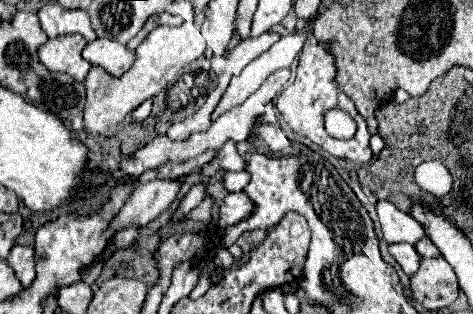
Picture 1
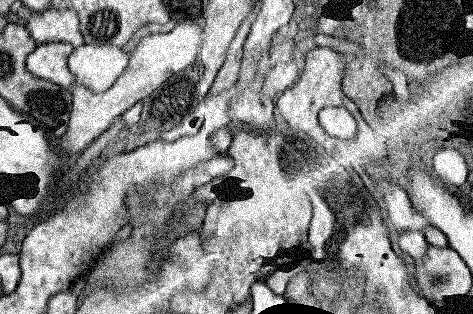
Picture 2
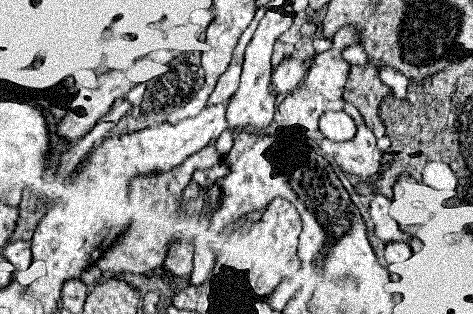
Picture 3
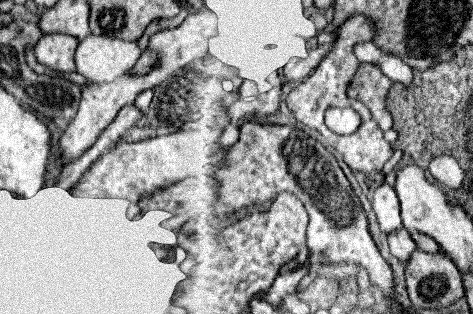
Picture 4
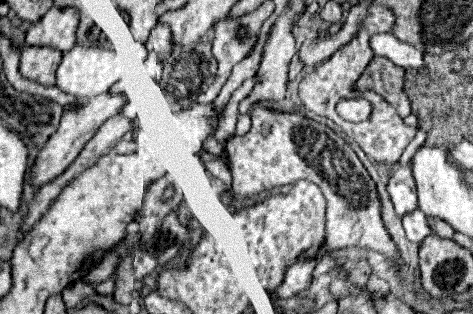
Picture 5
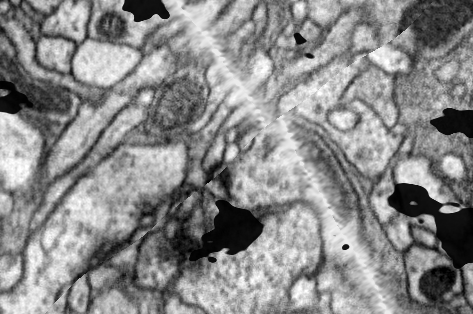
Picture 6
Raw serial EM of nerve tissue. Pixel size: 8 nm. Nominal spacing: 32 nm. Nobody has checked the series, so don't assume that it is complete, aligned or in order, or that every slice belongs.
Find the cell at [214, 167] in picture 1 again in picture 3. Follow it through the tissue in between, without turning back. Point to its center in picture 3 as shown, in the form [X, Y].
[225, 143]

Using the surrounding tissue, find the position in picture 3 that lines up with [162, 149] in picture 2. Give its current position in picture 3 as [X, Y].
[164, 131]

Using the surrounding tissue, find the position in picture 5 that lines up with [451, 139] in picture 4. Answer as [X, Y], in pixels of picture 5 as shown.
[470, 124]

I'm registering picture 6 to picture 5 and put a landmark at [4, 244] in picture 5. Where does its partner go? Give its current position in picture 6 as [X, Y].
[17, 235]

